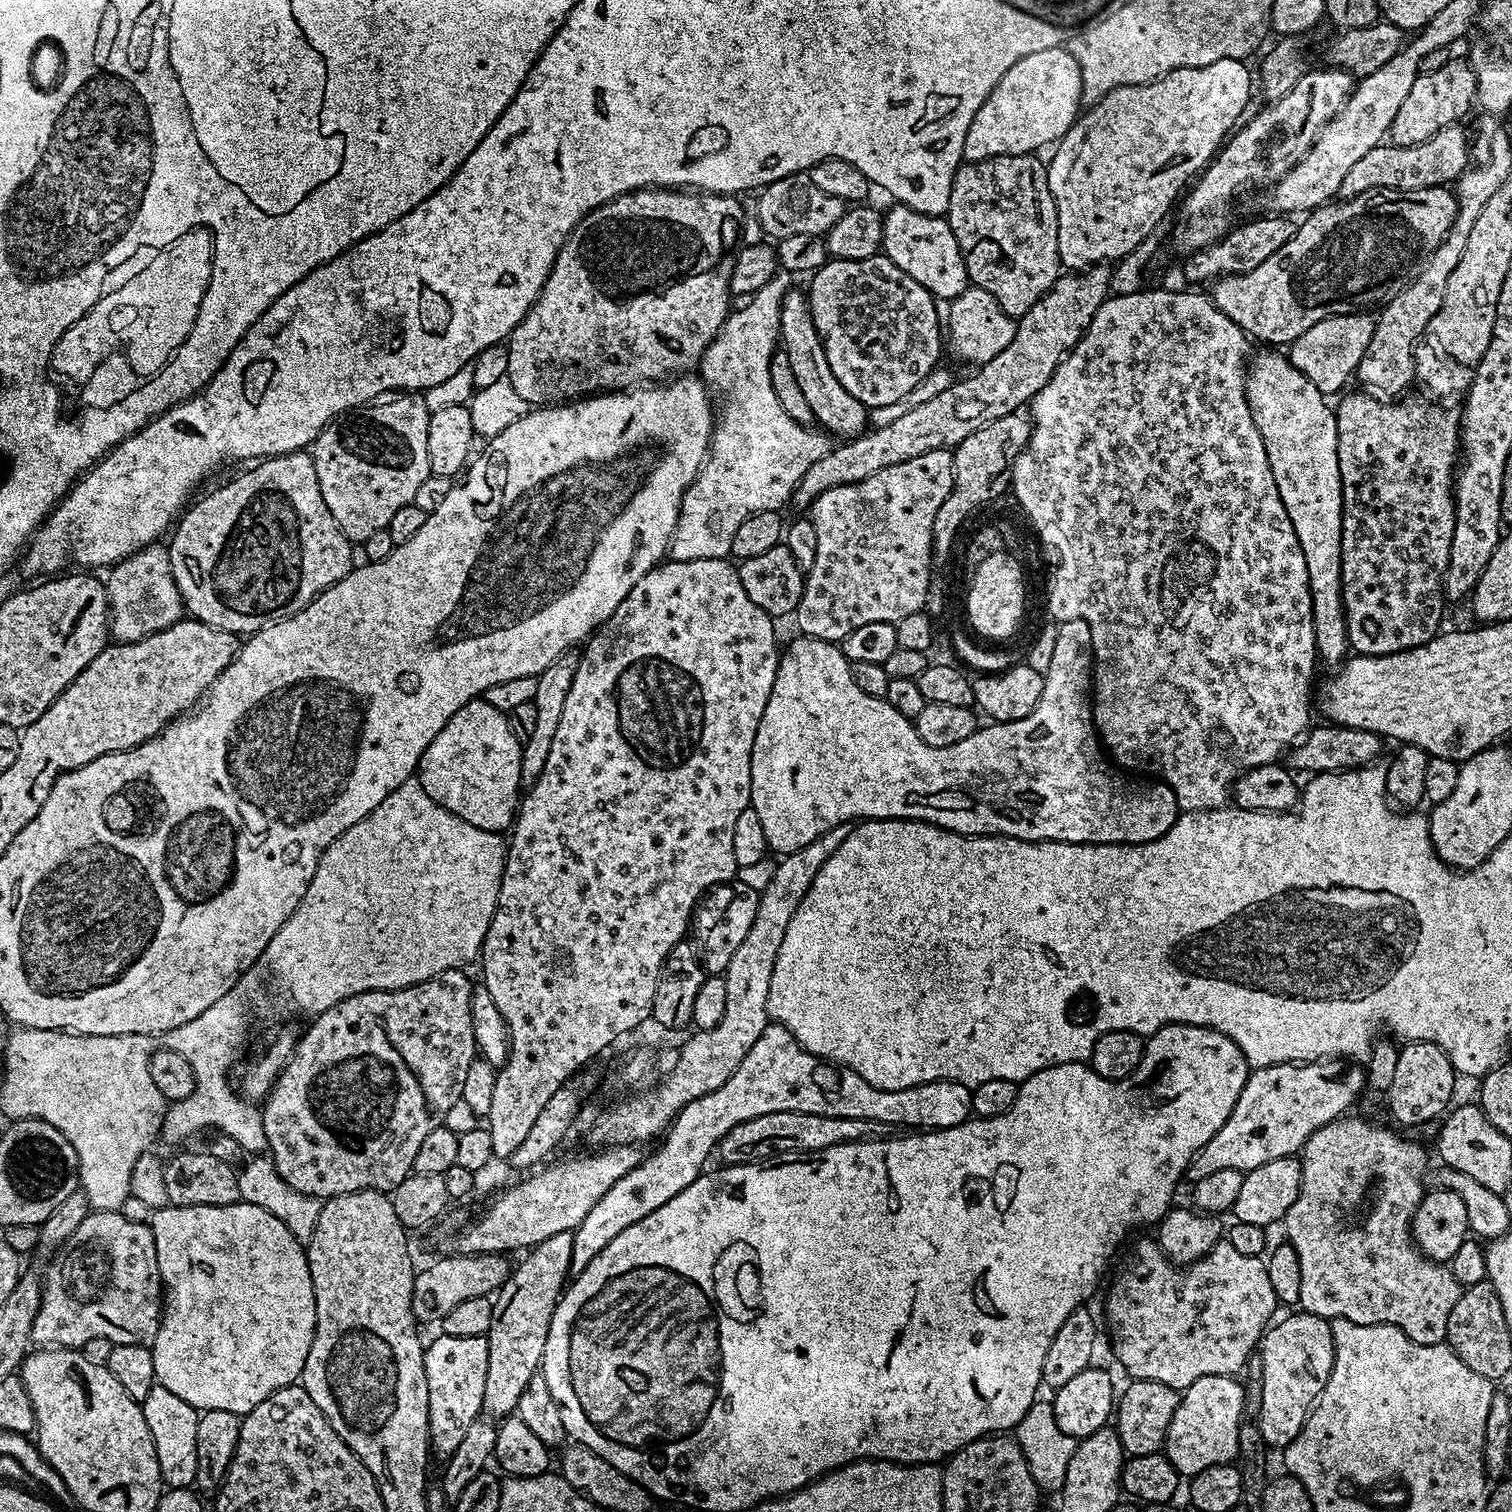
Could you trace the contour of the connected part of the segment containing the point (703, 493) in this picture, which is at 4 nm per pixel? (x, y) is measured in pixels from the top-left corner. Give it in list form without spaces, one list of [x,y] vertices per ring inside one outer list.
[[[777,274],[770,282],[753,292],[745,303],[749,303],[745,308],[729,313],[720,333],[702,354],[698,375],[709,393],[716,395],[717,392],[724,399],[724,405],[718,408],[712,429],[712,442],[708,446],[704,465],[700,467],[696,481],[684,491],[680,503],[678,522],[670,545],[670,556],[673,560],[725,559],[732,551],[734,534],[740,523],[753,512],[783,509],[783,504],[787,505],[791,501],[792,492],[798,486],[802,474],[806,474],[806,470],[810,470],[810,466],[814,466],[814,462],[818,462],[818,458],[822,458],[830,450],[829,437],[823,431],[799,425],[786,414],[774,394],[770,380],[771,358],[778,349],[780,339],[780,307],[784,301],[784,293],[793,287],[792,280],[791,275]]]

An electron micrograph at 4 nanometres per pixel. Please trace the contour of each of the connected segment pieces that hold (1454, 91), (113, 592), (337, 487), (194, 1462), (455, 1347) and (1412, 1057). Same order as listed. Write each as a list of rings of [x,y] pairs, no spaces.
[[[1449,58],[1446,66],[1438,66],[1438,70],[1421,72],[1414,82],[1410,94],[1406,94],[1398,114],[1394,114],[1394,122],[1390,126],[1388,136],[1391,143],[1398,146],[1414,146],[1418,142],[1426,142],[1438,130],[1451,124],[1460,124],[1463,116],[1476,104],[1476,71],[1467,59]]]
[[[163,543],[147,544],[128,556],[106,576],[110,636],[113,641],[135,644],[150,634],[174,626],[185,615],[184,599],[174,582],[170,554]]]
[[[400,394],[336,417],[310,445],[322,498],[349,541],[363,542],[370,534],[387,528],[390,518],[402,506],[413,503],[419,486],[432,475],[426,442],[431,417],[423,395]]]
[[[156,1383],[142,1401],[146,1426],[154,1438],[154,1450],[158,1454],[158,1470],[161,1481],[169,1489],[192,1488],[198,1470],[198,1422],[200,1412],[190,1402],[182,1402],[178,1394],[170,1394],[166,1386]]]
[[[437,1335],[433,1344],[424,1349],[424,1365],[426,1366],[426,1386],[428,1387],[428,1438],[430,1448],[442,1458],[449,1458],[461,1445],[466,1430],[475,1420],[481,1419],[484,1412],[484,1395],[486,1394],[486,1374],[490,1366],[490,1350],[488,1337],[454,1338],[453,1336]]]
[[[1425,1040],[1408,1042],[1403,1047],[1401,1052],[1395,1053],[1394,1078],[1386,1093],[1393,1118],[1400,1124],[1424,1124],[1435,1116],[1443,1117],[1453,1103],[1452,1091],[1458,1081],[1458,1073],[1450,1058],[1437,1044],[1428,1044]]]

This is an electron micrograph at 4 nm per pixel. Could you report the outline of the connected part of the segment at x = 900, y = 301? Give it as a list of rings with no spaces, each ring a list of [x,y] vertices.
[[[877,254],[861,260],[829,259],[818,271],[811,273],[812,285],[806,288],[808,309],[818,330],[826,362],[834,370],[834,378],[871,410],[898,402],[920,385],[931,372],[937,371],[940,360],[942,316],[936,313],[937,301],[931,292],[914,282],[906,270],[894,266],[890,258]]]

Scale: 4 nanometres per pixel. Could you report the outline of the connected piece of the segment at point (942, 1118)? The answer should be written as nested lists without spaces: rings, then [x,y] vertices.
[[[769,1022],[766,1030],[762,1030],[762,1038],[750,1046],[750,1054],[742,1058],[742,1066],[734,1070],[734,1074],[718,1090],[706,1094],[702,1098],[694,1098],[684,1109],[676,1113],[675,1120],[668,1125],[659,1141],[660,1146],[650,1155],[645,1155],[630,1174],[622,1174],[602,1198],[598,1198],[597,1204],[592,1207],[590,1214],[582,1218],[579,1228],[572,1232],[572,1272],[578,1273],[586,1270],[590,1262],[594,1262],[596,1255],[622,1230],[630,1230],[634,1222],[642,1222],[646,1214],[654,1214],[658,1206],[666,1206],[674,1194],[682,1194],[690,1182],[694,1182],[705,1171],[704,1163],[708,1155],[717,1151],[720,1140],[738,1122],[746,1122],[750,1118],[758,1118],[762,1114],[774,1114],[778,1110],[798,1110],[802,1114],[826,1114],[830,1118],[858,1118],[859,1120],[873,1120],[885,1126],[891,1124],[905,1124],[908,1130],[935,1130],[937,1128],[949,1128],[964,1123],[973,1115],[972,1089],[962,1086],[953,1080],[935,1080],[918,1086],[906,1086],[906,1090],[878,1090],[862,1078],[854,1070],[850,1070],[844,1064],[833,1064],[831,1060],[824,1060],[821,1056],[815,1056],[808,1052],[790,1034],[790,1030],[784,1024]]]

